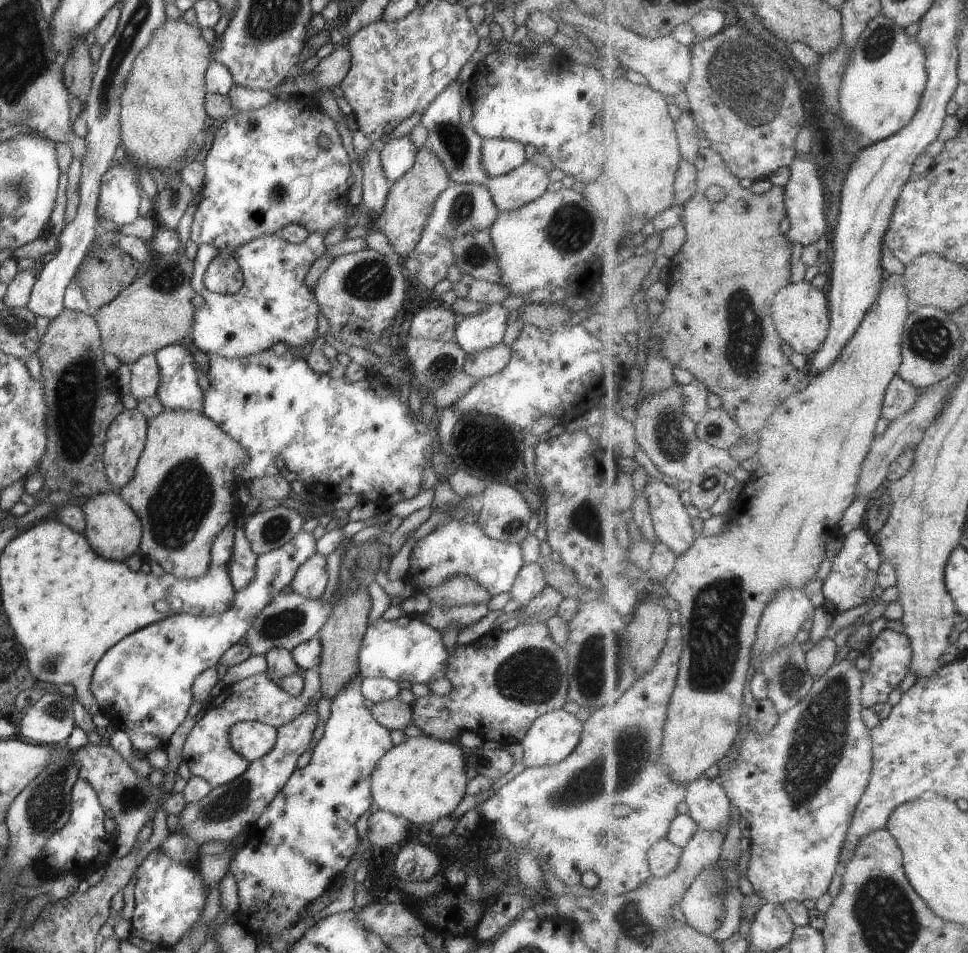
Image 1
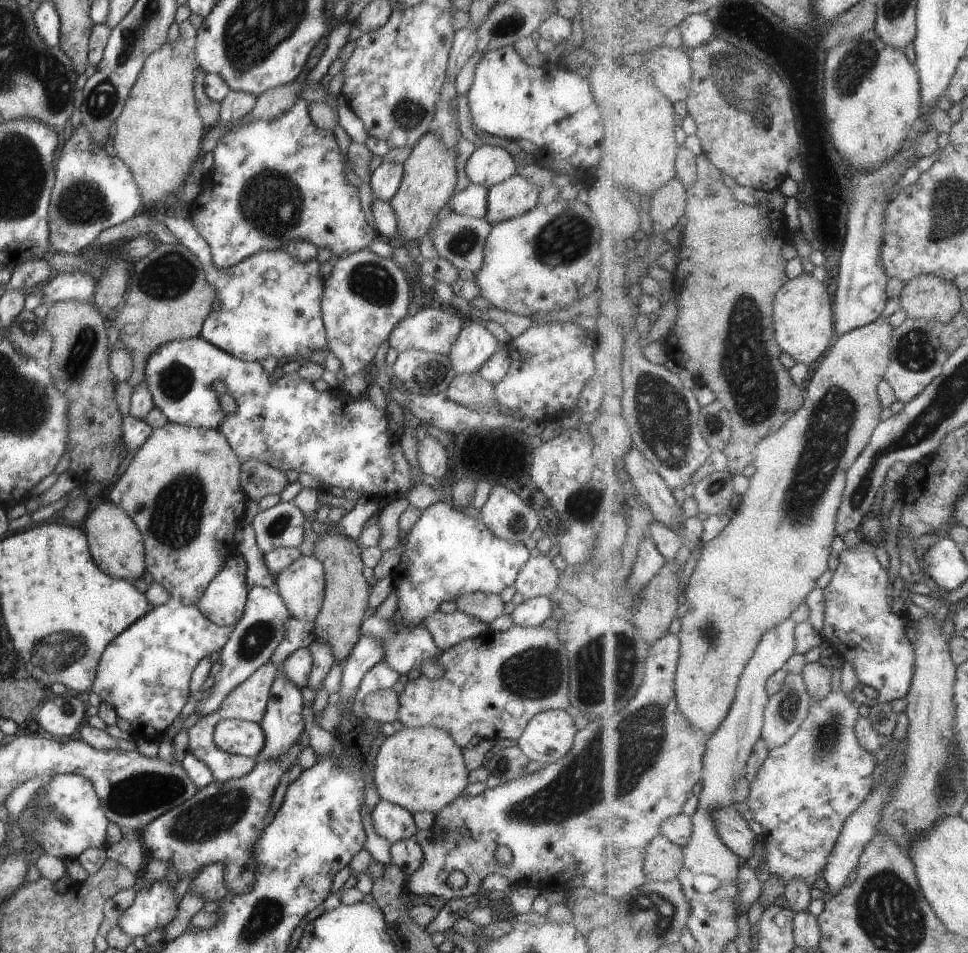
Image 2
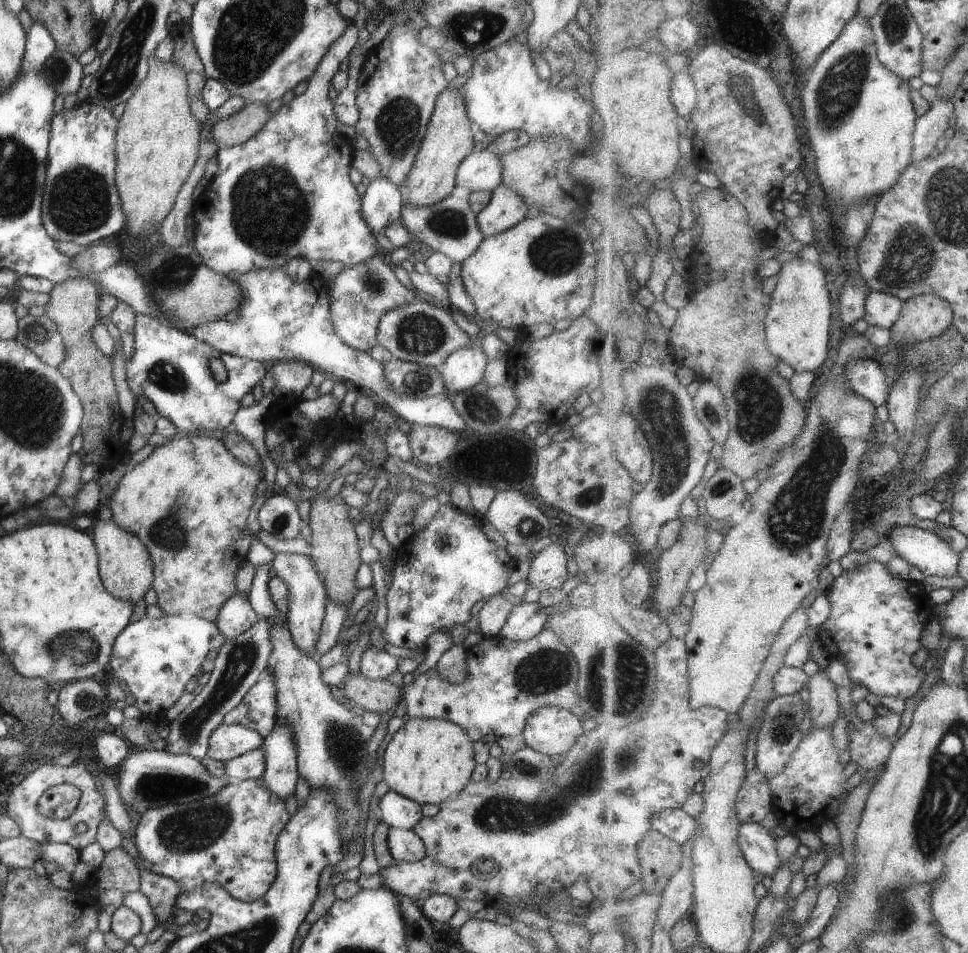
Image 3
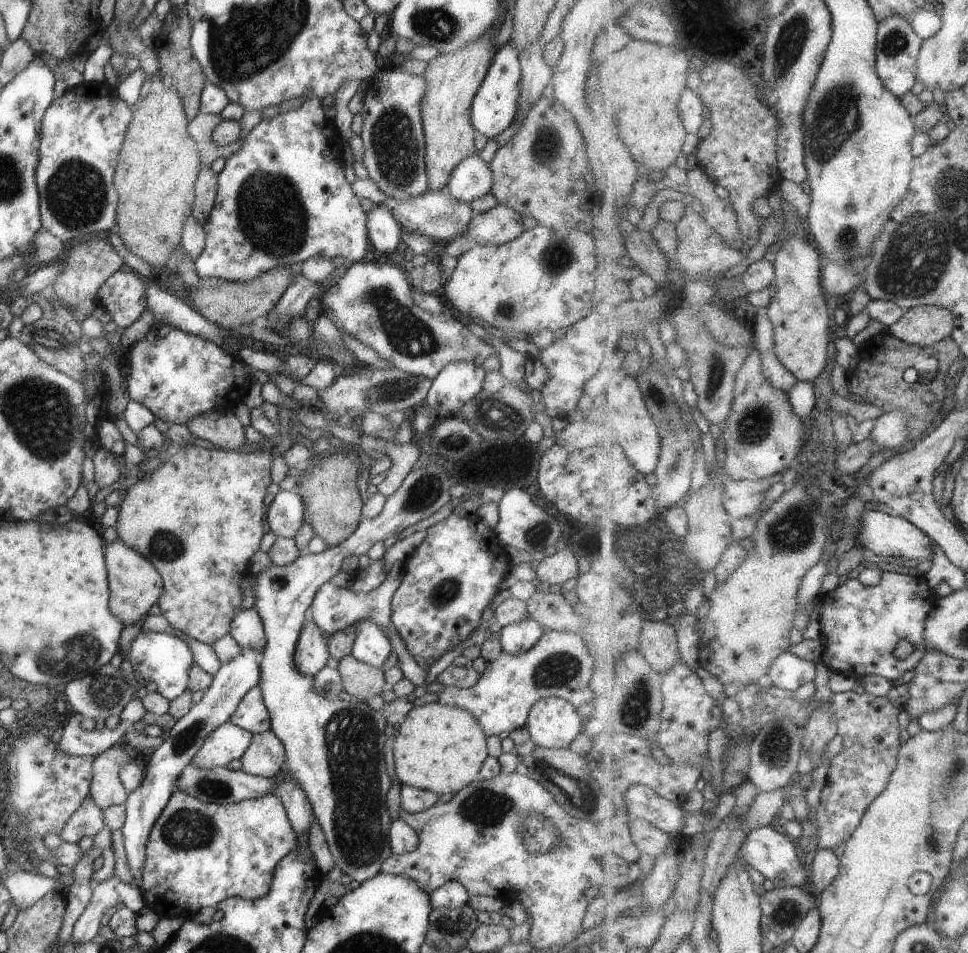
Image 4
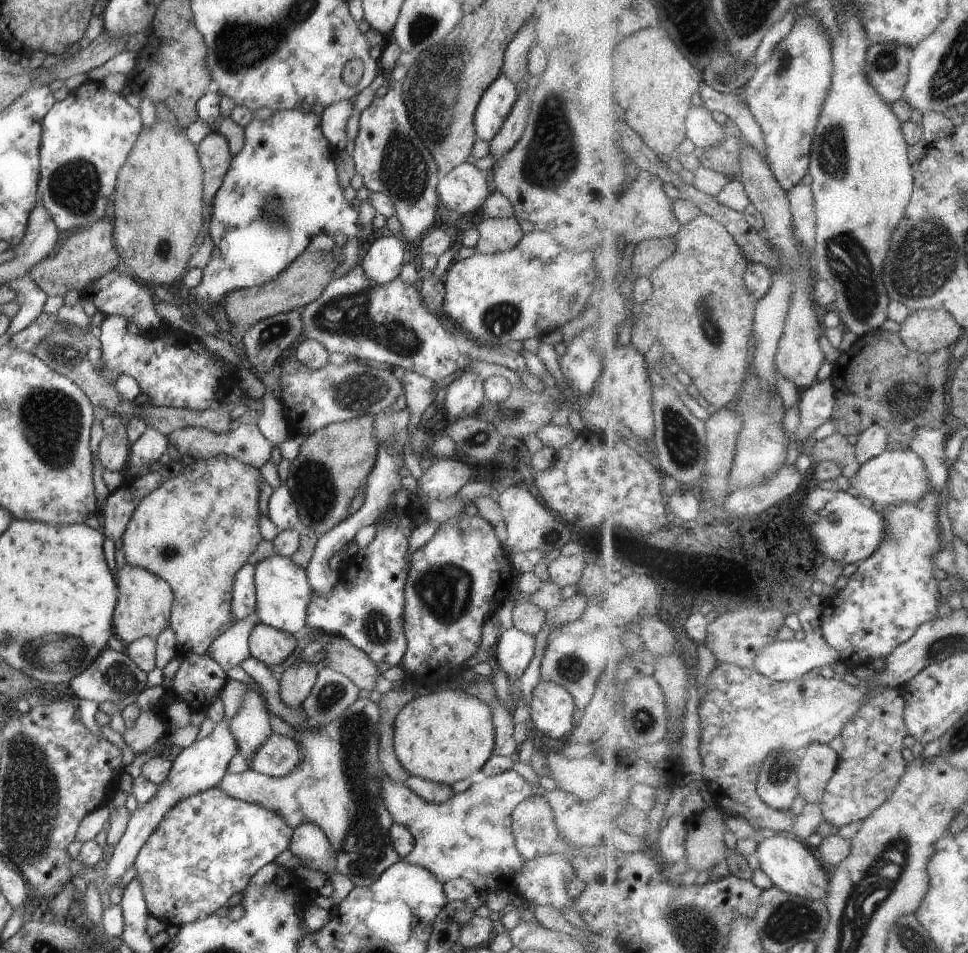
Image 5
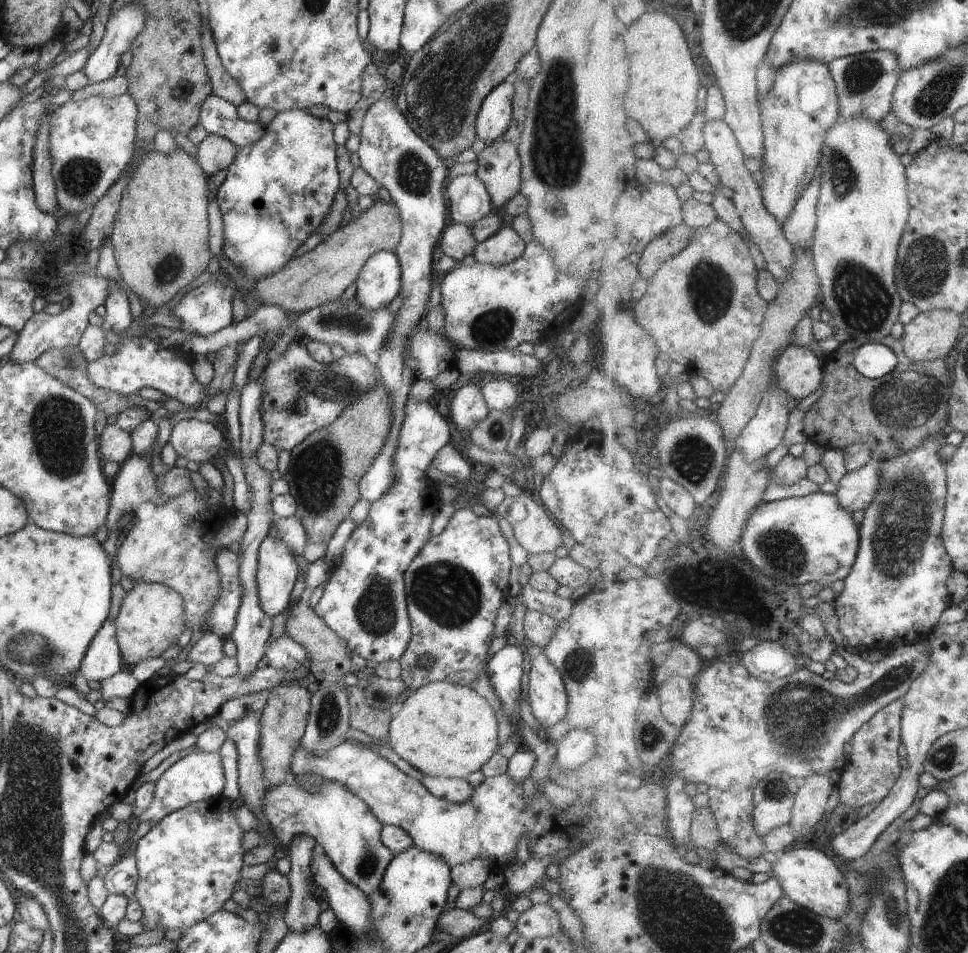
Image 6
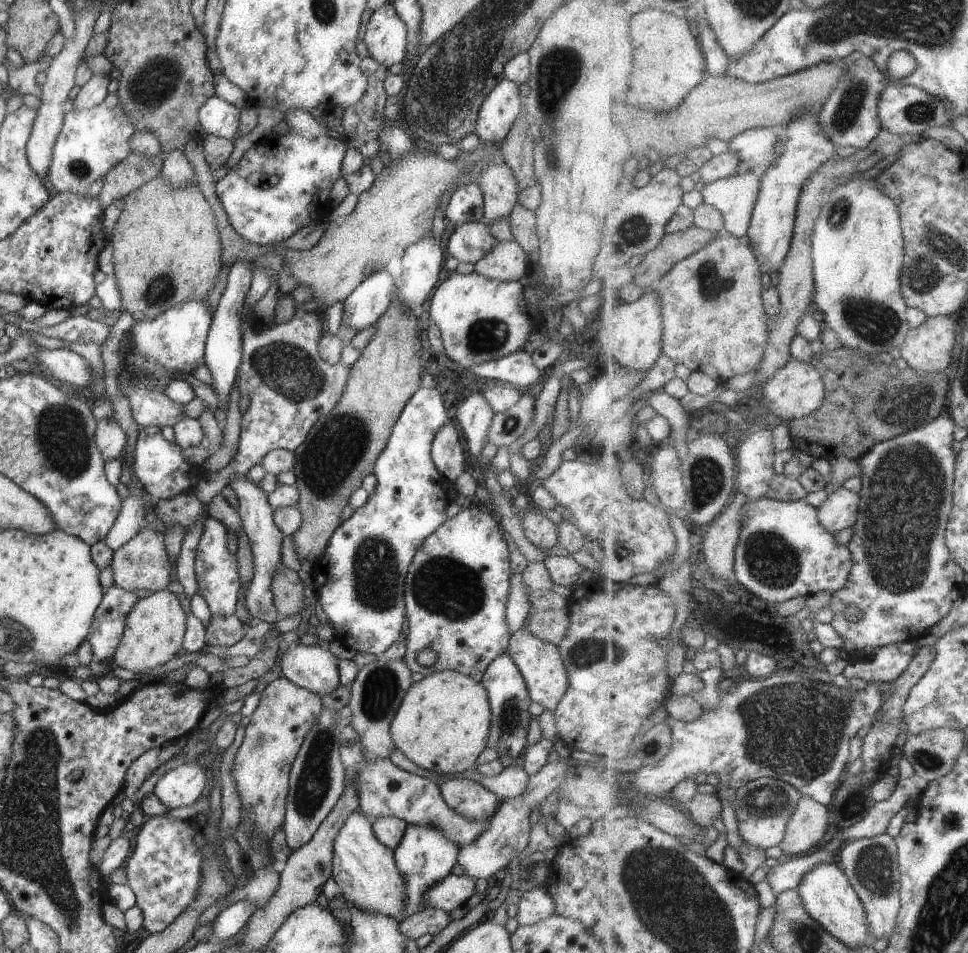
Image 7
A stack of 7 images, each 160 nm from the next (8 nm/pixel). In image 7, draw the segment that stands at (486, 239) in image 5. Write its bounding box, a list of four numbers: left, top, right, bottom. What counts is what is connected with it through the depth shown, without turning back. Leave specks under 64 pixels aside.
[474,242,528,281]

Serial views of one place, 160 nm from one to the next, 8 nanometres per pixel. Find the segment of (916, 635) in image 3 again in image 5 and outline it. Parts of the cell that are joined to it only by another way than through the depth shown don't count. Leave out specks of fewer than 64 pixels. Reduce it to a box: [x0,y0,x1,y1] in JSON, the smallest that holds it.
[823,487,944,673]

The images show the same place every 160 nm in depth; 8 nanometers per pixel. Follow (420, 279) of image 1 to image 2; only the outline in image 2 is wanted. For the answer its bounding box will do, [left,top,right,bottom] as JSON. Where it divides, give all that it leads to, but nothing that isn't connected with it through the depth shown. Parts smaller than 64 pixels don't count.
[448,183,487,219]

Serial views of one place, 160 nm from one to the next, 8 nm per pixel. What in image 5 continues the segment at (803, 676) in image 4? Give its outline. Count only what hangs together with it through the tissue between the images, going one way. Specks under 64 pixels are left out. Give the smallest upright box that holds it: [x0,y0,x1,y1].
[755,606,843,681]

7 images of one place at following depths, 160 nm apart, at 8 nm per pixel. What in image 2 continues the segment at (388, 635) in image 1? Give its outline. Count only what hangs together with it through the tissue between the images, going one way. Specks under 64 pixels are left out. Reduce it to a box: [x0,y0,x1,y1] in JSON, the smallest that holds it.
[360,615,441,674]

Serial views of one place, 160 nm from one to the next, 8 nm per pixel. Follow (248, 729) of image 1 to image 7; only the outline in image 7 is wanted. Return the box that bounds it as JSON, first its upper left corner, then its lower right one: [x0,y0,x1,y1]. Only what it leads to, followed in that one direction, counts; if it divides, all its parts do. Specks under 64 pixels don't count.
[152,763,208,809]

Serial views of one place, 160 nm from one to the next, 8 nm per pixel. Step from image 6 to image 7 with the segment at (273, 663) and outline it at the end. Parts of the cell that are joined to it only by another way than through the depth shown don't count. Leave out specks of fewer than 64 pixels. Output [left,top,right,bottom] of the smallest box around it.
[280,643,339,694]

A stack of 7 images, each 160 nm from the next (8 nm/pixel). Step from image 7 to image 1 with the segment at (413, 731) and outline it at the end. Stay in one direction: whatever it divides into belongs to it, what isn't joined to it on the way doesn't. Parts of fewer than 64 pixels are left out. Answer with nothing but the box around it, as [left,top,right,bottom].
[370,735,467,825]

